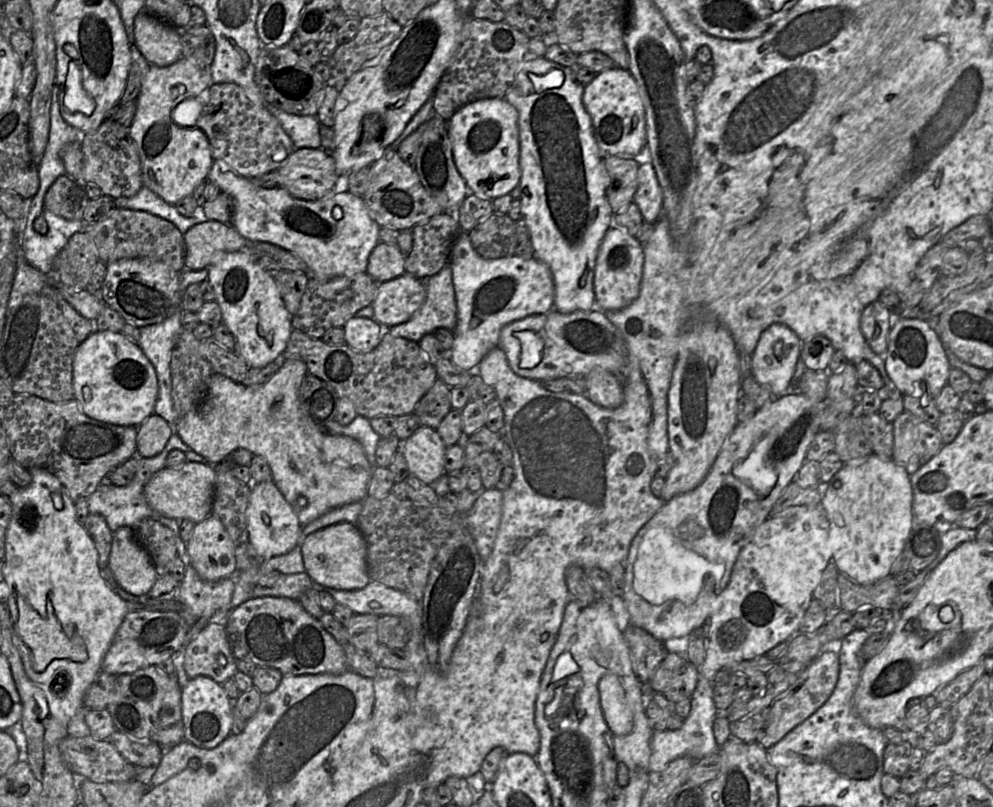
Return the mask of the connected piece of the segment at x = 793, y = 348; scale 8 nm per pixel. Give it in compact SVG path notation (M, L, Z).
M774 325L755 343L750 362L756 383L773 397L787 392L800 363L800 342L785 328Z

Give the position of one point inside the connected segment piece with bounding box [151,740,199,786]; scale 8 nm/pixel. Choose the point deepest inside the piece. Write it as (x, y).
(175, 760)

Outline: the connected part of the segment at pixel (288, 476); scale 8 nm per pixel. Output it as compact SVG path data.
M284 357L281 359L282 363L277 372L262 385L250 385L245 381L237 381L226 376L214 374L212 382L210 383L208 398L204 401L201 407L192 409L190 412L176 412L176 432L190 449L200 452L211 462L222 462L224 457L235 449L250 450L254 454L265 456L269 460L272 468L272 478L283 490L302 526L305 526L333 507L348 504L356 500L367 499L367 494L370 490L372 480L372 466L367 458L363 445L356 437L321 431L321 429L314 428L308 422L306 404L304 403L304 380L309 373L313 372L308 369L307 364L302 357Z

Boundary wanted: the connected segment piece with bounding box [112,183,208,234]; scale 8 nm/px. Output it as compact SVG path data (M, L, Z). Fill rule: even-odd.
M142 183L133 194L112 199L114 200L114 208L130 207L147 211L169 221L181 234L184 234L184 232L192 226L208 220L199 213L196 213L196 211L191 215L183 215L179 213L173 203L161 198L148 186Z

